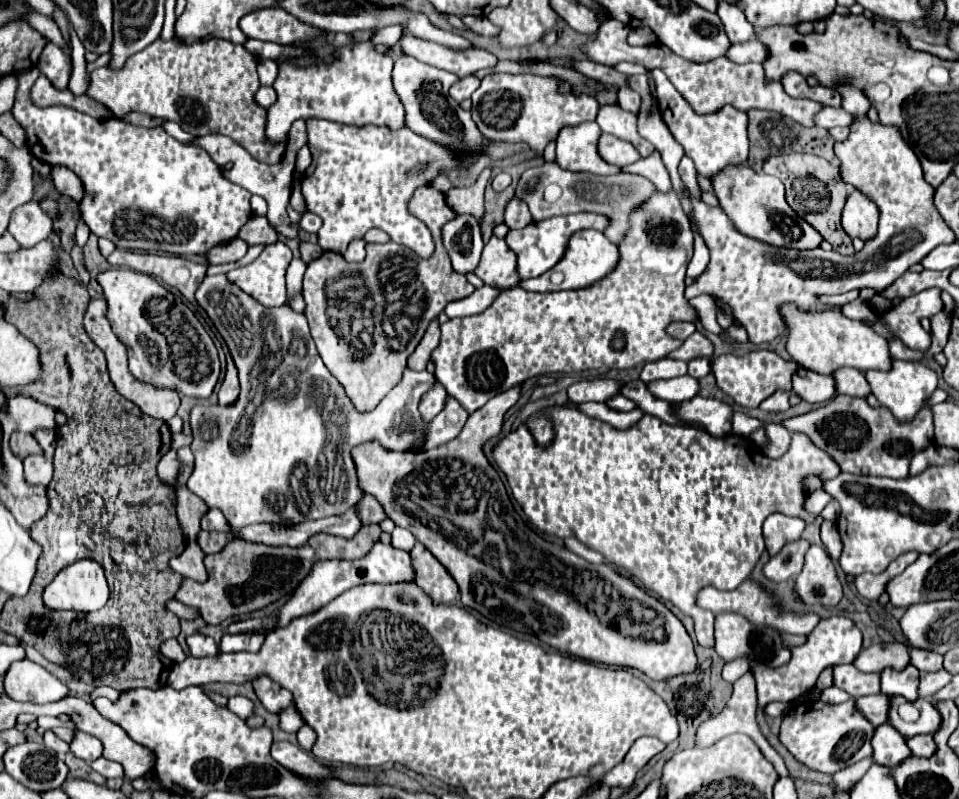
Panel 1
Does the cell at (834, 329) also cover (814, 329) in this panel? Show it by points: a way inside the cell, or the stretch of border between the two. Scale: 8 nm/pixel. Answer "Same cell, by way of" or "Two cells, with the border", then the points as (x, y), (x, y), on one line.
Same cell, by way of (820, 321)

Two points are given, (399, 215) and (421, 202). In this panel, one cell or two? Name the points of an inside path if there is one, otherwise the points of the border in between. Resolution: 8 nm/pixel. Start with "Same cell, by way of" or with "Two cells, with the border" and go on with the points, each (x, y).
Two cells, with the border (433, 242), (428, 227), (409, 210), (409, 202), (414, 196), (416, 189), (432, 184)

